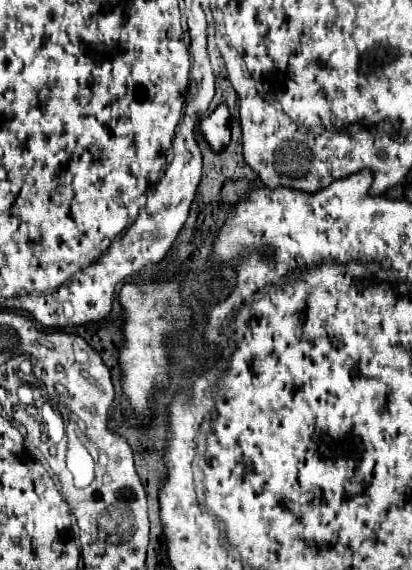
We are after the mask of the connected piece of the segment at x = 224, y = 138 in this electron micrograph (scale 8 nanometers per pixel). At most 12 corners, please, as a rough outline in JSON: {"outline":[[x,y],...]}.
{"outline":[[229,108],[203,116],[201,132],[213,152],[229,144]]}

